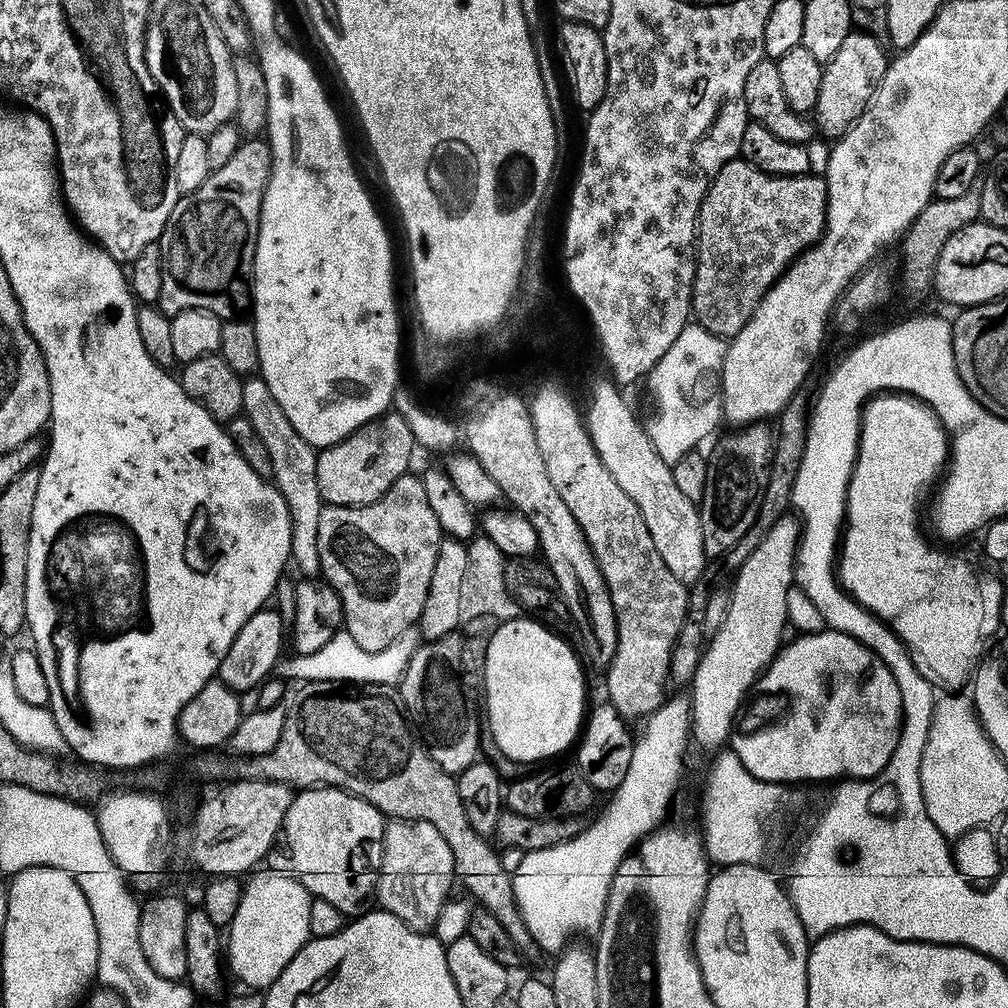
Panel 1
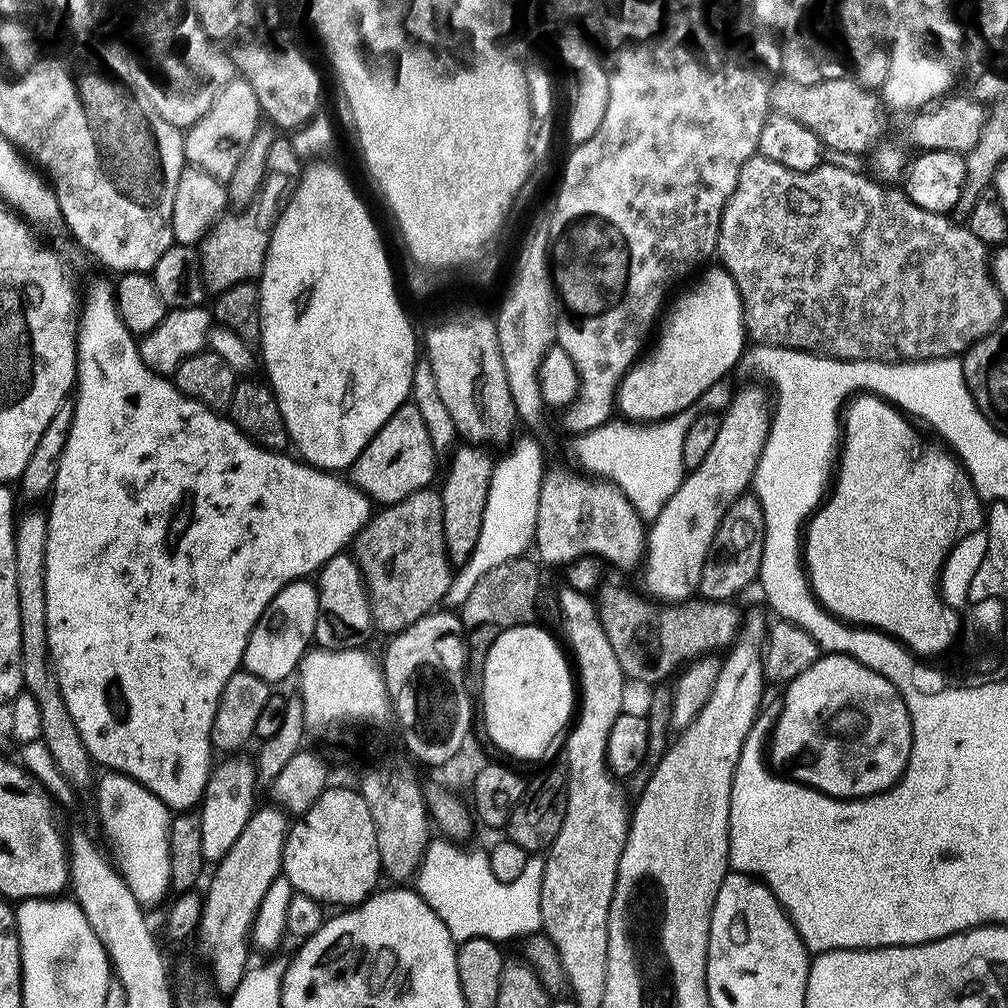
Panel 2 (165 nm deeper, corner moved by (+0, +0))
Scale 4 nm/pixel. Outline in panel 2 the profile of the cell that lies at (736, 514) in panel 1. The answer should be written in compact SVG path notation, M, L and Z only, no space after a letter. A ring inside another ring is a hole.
M755 495L740 496L726 510L722 522L712 539L708 561L702 566L699 595L706 600L731 601L743 588L757 583L764 553L764 525Z

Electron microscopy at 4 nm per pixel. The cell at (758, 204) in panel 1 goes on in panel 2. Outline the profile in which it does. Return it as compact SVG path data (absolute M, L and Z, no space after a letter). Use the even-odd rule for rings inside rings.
M759 154L751 156L742 166L738 186L726 202L720 219L715 255L720 256L719 267L734 278L744 307L744 330L753 345L769 344L775 348L794 348L798 352L813 352L816 356L829 356L831 360L883 360L907 362L909 360L937 360L943 356L959 357L969 346L990 334L1005 319L1006 297L1000 293L992 277L990 248L974 236L970 228L943 212L922 210L914 206L899 187L879 182L860 170L846 170L837 164L819 164L809 172L790 170L778 162Z

